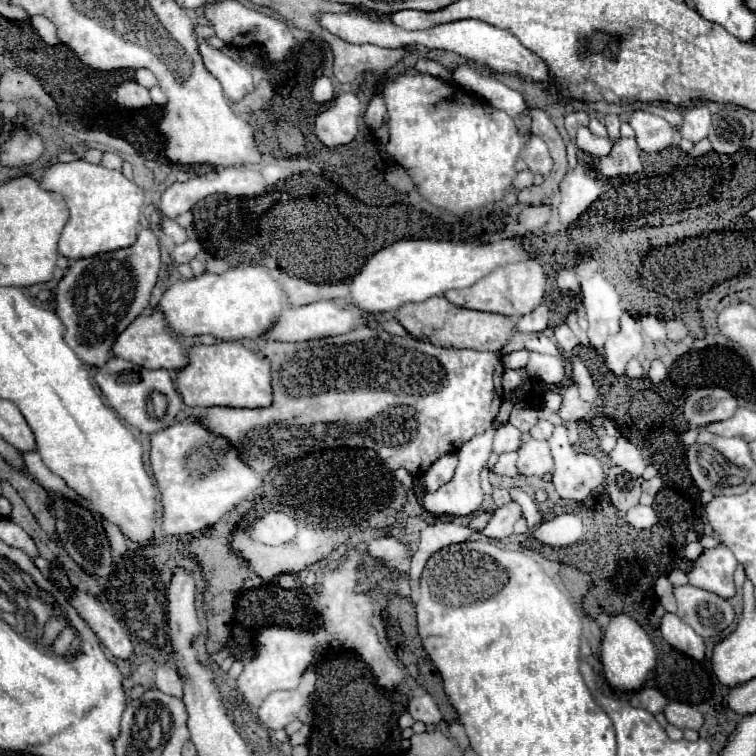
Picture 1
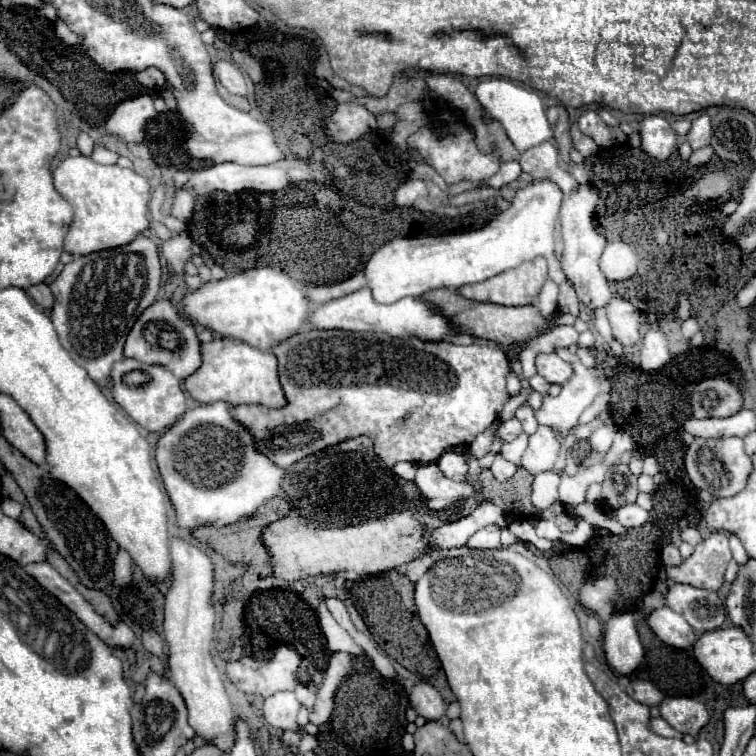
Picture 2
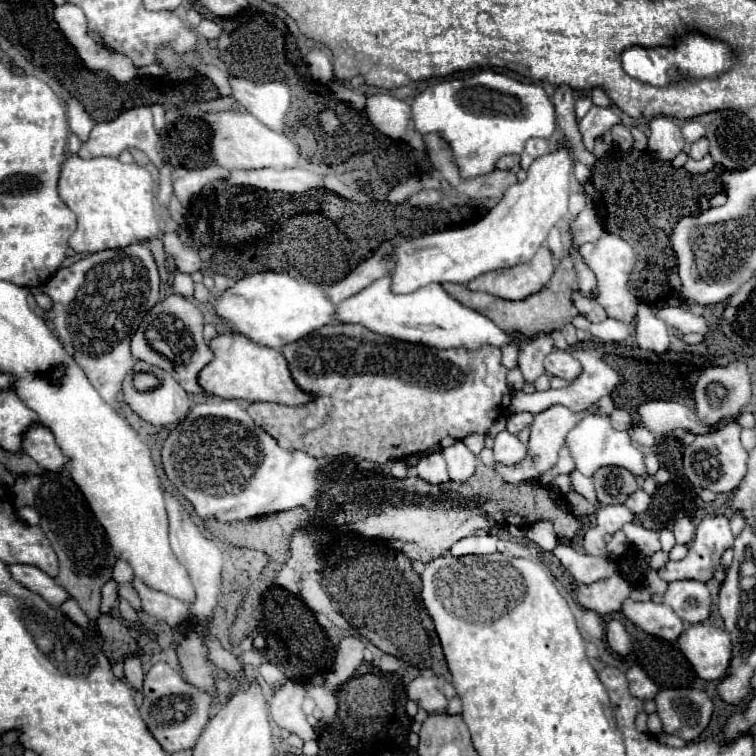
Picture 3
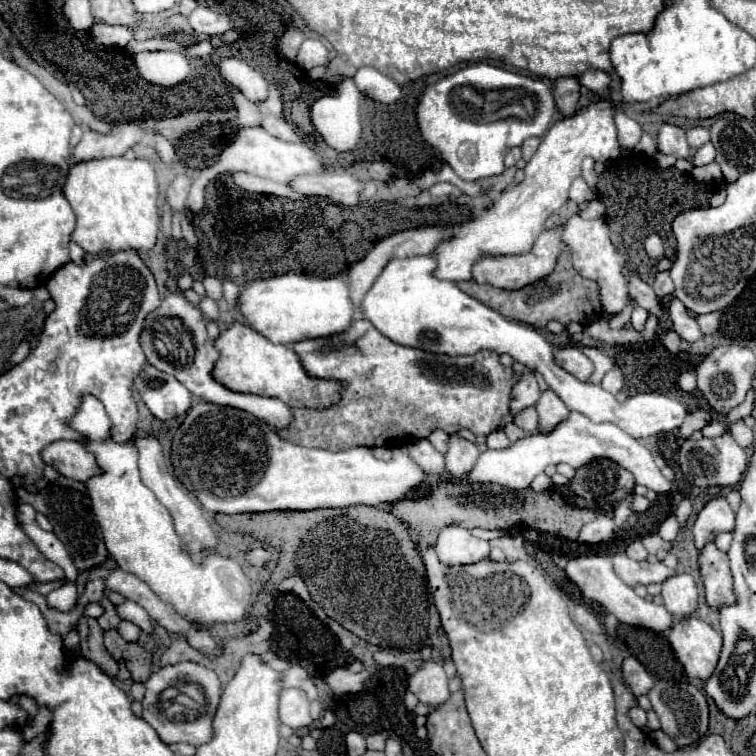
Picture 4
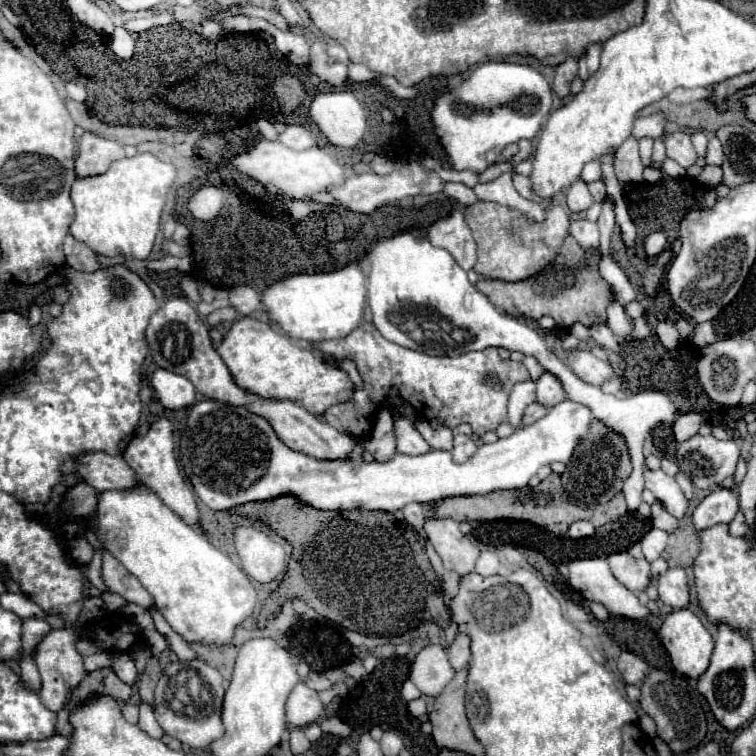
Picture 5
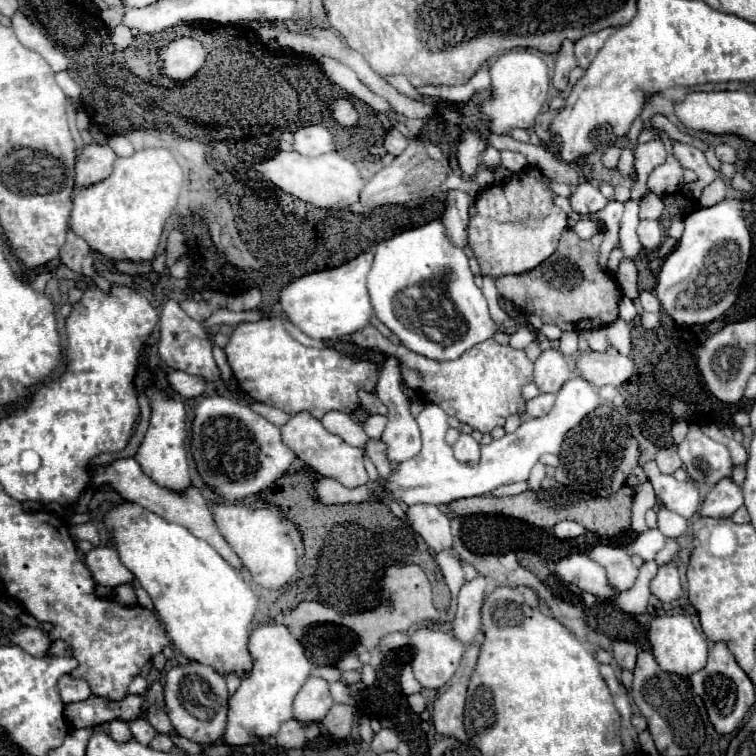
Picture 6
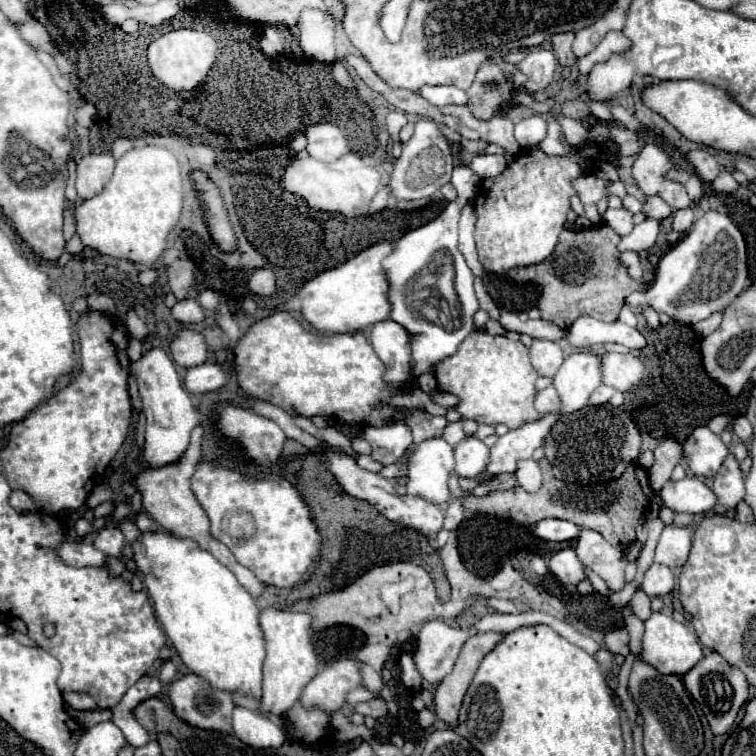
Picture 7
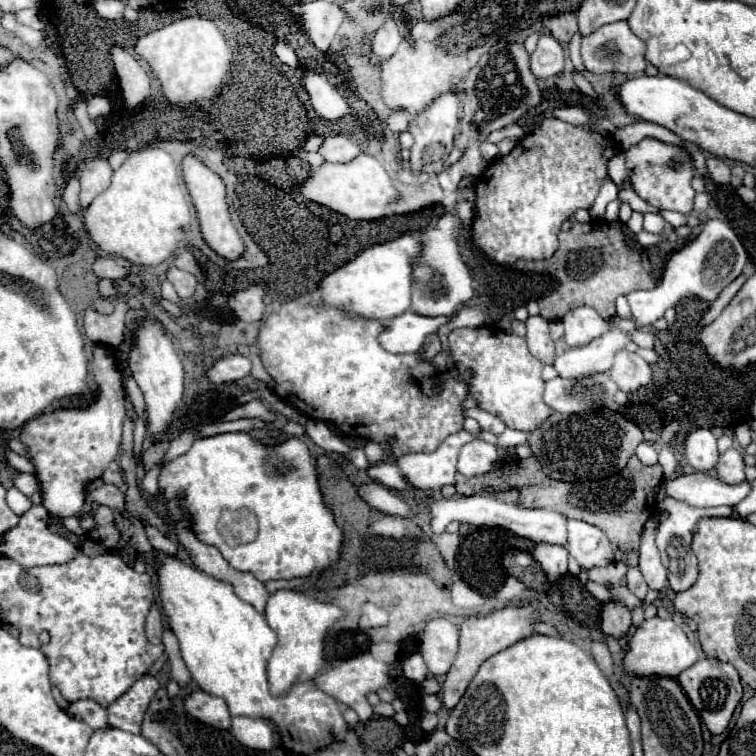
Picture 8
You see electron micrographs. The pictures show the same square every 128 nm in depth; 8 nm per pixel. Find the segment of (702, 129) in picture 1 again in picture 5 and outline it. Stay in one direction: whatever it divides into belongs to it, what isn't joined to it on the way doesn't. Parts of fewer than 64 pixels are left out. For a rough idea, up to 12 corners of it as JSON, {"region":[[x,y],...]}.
{"region":[[708,134],[708,164],[722,164],[720,140],[714,134]]}

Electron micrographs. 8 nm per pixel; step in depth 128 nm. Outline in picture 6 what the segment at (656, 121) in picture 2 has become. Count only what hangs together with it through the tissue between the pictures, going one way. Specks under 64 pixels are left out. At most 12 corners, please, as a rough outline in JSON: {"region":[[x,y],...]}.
{"region":[[674,142],[674,156],[684,168],[698,174],[684,188],[688,198],[698,200],[702,190],[718,174],[698,148]]}

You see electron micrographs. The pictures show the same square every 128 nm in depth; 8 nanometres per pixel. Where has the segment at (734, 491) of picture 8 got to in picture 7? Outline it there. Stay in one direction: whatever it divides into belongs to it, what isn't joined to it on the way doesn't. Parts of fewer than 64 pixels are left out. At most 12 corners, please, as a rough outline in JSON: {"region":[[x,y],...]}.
{"region":[[698,476],[668,480],[662,502],[674,512],[706,512],[716,494]]}

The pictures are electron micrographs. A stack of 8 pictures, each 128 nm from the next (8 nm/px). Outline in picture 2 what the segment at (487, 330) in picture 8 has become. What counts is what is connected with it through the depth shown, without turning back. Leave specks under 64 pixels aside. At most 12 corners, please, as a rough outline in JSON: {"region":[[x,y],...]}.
{"region":[[302,330],[288,404],[232,410],[290,464],[370,436],[392,468],[508,402],[488,346]]}

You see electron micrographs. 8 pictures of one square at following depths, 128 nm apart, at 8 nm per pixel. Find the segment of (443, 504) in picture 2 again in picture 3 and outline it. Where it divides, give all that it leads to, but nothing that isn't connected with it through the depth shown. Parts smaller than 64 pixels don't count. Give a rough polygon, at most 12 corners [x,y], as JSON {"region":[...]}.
{"region":[[440,450],[424,454],[416,472],[430,484],[448,482]]}

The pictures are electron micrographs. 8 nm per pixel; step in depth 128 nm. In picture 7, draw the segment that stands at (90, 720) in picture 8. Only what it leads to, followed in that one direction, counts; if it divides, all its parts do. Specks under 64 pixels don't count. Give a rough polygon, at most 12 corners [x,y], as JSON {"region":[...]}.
{"region":[[66,692],[64,700],[74,710],[96,710],[88,694]]}

